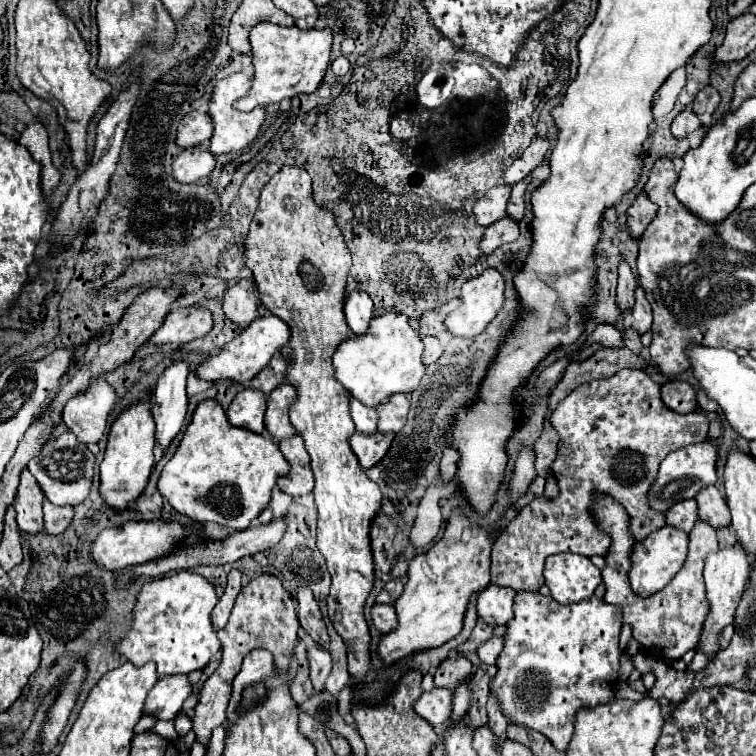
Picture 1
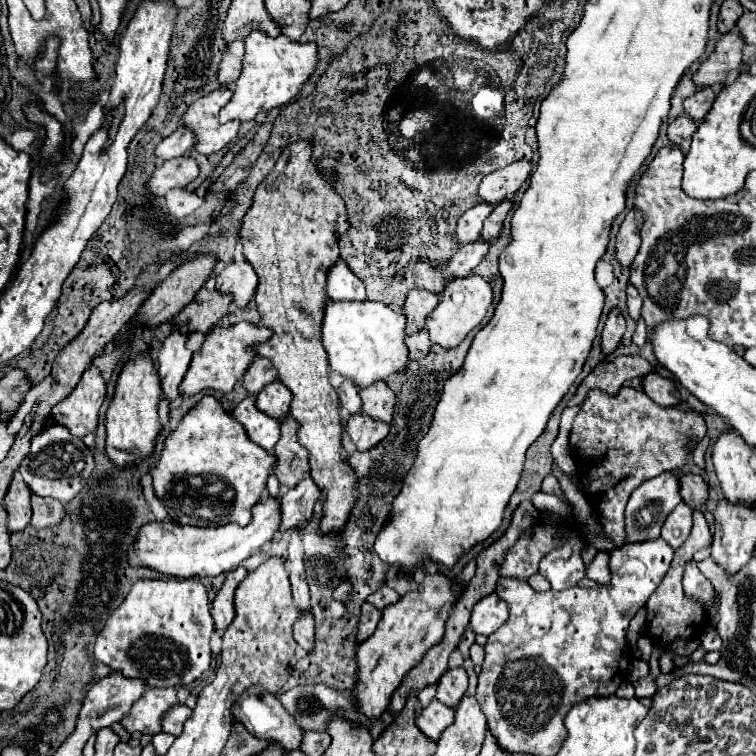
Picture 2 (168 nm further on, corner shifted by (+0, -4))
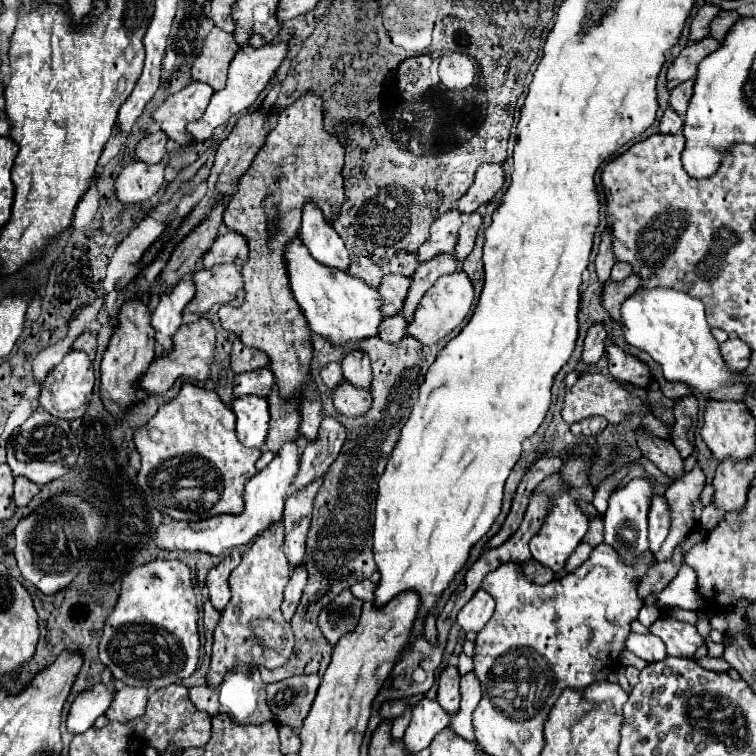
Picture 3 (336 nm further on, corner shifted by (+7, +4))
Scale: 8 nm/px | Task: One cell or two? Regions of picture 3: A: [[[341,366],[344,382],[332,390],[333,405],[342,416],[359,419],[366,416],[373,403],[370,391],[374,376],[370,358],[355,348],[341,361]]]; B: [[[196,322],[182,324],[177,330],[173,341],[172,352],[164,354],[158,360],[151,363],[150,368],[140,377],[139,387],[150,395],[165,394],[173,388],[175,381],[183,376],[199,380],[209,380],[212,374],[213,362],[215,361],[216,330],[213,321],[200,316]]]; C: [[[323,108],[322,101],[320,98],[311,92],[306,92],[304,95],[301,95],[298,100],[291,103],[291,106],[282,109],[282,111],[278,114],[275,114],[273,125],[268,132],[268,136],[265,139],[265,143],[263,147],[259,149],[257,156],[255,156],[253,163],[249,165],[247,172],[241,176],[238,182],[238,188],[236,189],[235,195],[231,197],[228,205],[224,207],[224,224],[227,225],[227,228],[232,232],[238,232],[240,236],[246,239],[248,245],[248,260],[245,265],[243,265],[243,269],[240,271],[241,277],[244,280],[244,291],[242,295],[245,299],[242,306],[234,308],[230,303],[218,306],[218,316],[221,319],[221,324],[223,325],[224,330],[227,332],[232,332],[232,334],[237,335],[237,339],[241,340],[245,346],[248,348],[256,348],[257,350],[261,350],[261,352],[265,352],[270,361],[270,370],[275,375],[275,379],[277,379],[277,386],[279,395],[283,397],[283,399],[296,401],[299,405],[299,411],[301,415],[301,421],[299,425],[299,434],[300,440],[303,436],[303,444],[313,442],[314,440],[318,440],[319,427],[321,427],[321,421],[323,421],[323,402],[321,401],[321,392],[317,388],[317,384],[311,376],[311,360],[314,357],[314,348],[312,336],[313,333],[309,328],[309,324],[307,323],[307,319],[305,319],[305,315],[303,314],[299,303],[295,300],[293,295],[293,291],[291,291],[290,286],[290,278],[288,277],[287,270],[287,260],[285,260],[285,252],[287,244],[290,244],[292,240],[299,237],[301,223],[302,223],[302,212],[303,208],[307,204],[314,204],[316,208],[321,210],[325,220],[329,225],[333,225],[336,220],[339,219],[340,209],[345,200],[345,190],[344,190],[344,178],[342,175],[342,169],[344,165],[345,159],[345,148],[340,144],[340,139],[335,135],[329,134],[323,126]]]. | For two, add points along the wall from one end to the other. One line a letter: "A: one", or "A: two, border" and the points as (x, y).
A: two, border (344, 381), (346, 380), (355, 387), (369, 391)
B: one
C: one

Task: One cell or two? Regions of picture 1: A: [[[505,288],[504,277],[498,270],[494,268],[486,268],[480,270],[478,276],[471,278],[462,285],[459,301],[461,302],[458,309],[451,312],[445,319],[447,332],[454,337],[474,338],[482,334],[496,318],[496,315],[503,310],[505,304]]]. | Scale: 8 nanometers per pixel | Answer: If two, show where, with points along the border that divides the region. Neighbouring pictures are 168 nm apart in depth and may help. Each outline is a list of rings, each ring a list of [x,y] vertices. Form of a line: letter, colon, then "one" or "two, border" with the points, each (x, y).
A: one

